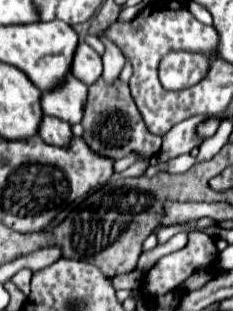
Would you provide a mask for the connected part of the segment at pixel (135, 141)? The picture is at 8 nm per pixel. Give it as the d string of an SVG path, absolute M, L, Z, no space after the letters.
M99 78L95 84L89 86L81 126L83 126L83 140L87 142L87 146L95 154L111 160L121 160L131 152L139 154L141 158L151 158L161 148L161 136L151 136L151 132L147 132L143 116L139 114L135 100L129 94L129 86L119 78L113 84L107 84L103 78Z

